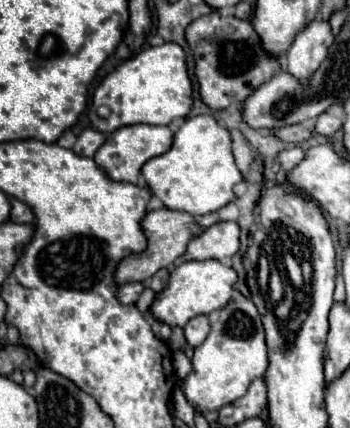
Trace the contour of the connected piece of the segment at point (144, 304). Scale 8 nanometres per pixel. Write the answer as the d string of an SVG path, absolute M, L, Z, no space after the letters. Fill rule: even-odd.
M145 287L144 291L140 295L138 302L136 303L136 306L141 313L144 315L148 315L150 313L150 306L152 305L155 296L156 293L152 289Z

